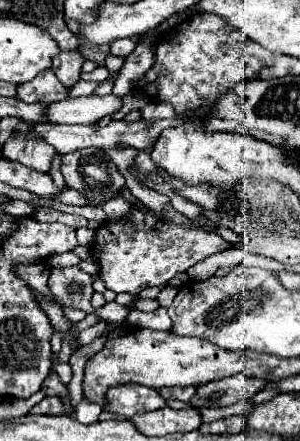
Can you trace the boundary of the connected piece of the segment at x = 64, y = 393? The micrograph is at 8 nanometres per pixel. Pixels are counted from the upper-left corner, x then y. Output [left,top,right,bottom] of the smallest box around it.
[42,373,72,415]

